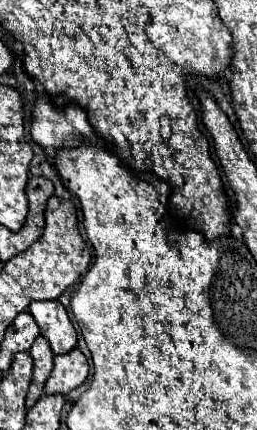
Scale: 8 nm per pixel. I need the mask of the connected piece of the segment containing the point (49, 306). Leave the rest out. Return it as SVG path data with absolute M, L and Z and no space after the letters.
M33 301L29 305L29 313L39 325L41 335L49 341L55 355L67 353L77 345L77 333L61 301Z

